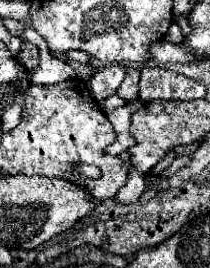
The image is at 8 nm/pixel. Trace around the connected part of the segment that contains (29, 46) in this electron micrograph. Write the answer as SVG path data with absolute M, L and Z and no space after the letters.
M24 41L24 43L22 43L22 51L16 55L16 59L18 59L28 71L32 71L32 69L38 65L38 61L40 61L38 47L36 47L34 43L30 43L30 41Z

